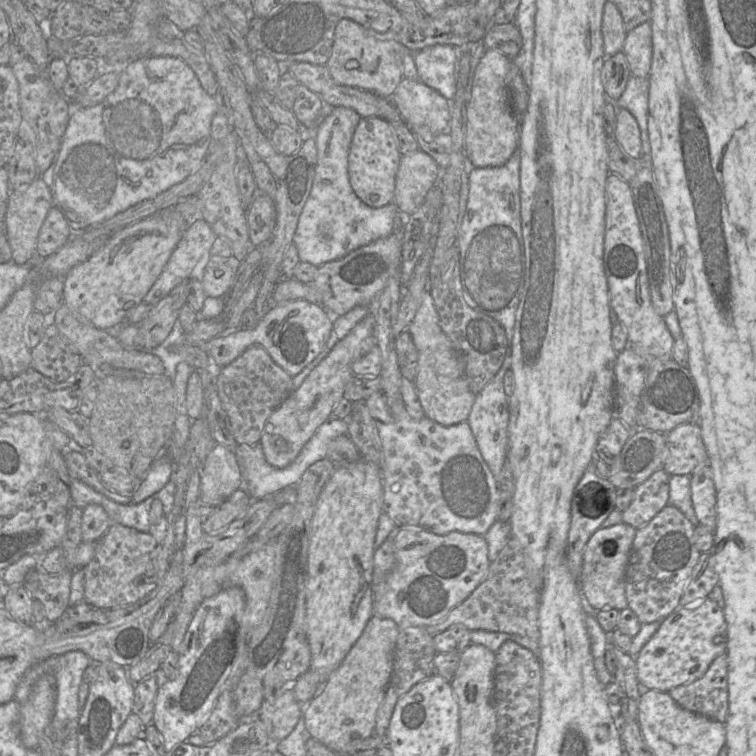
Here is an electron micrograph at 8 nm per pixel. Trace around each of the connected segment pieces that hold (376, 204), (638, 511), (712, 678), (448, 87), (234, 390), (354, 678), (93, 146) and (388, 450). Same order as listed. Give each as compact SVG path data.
M379 117L361 118L350 145L348 172L350 184L363 203L372 208L380 208L394 201L396 174L401 157L388 121Z
M661 468L636 486L630 505L622 512L622 522L639 528L669 504L669 479L670 475Z
M727 653L717 656L702 677L669 693L681 707L725 723L729 710Z
M438 44L413 53L418 80L435 90L449 102L456 94L455 65L457 52L453 46Z
M260 345L249 347L229 365L220 368L216 389L238 444L260 441L268 418L292 393L292 378Z
M372 615L340 666L327 679L322 693L302 706L302 715L311 737L345 754L352 739L375 734L376 714L392 676L399 631L400 627L394 620Z
M145 56L131 60L119 73L117 88L102 102L72 111L60 150L53 162L49 186L52 207L65 217L72 233L111 219L196 173L207 154L211 122L221 110L215 96L207 94L194 71L171 56Z
M382 391L373 393L365 400L365 404L369 409L372 418L375 421L379 437L383 447L383 486L384 486L384 509L397 527L404 525L419 526L437 535L446 535L451 531L459 531L462 533L475 533L485 535L493 523L498 519L500 512L500 495L498 494L498 484L495 476L488 468L484 461L472 434L471 428L467 421L452 426L442 426L437 422L423 417L422 419L413 419L407 412L403 410L400 415L392 415L387 405L386 398Z

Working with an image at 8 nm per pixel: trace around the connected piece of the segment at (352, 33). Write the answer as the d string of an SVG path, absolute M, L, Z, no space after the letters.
M341 19L336 25L332 53L325 65L337 84L356 87L390 99L403 78L405 50L405 46L394 40L378 40L358 23Z

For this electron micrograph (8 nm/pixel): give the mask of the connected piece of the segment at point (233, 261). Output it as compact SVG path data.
M210 255L201 281L208 297L224 297L230 288L235 271L240 262L234 257L224 258Z

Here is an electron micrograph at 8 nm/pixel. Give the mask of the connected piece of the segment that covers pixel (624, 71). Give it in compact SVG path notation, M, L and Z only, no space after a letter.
M623 52L606 57L601 70L606 98L612 102L618 100L623 94L630 76L629 66Z

